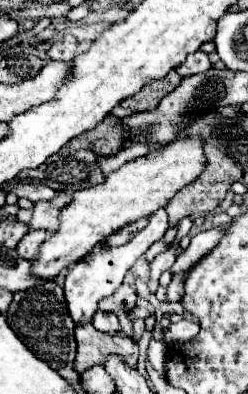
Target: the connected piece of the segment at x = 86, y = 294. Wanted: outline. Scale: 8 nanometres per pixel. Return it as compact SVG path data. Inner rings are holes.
M159 209L155 215L149 217L149 223L143 231L139 231L127 245L123 247L115 247L115 249L105 249L103 245L95 247L83 261L77 261L67 277L65 277L65 301L67 301L67 311L71 315L71 319L75 321L75 325L83 325L89 323L97 311L97 305L103 297L111 295L121 283L125 273L133 267L133 263L159 239L163 239L165 231L169 229L169 217L165 213L165 209Z

